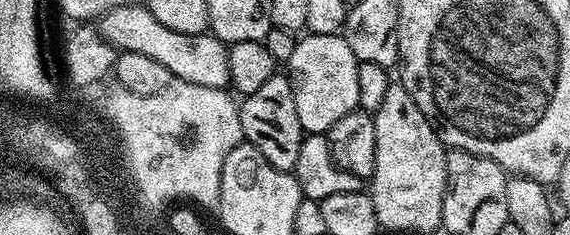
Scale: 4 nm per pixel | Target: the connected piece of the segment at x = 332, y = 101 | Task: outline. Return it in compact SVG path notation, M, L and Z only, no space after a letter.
M306 33L301 38L295 42L288 64L292 93L296 97L296 114L306 135L325 135L344 113L352 113L358 107L360 88L356 69L359 61L341 34Z

